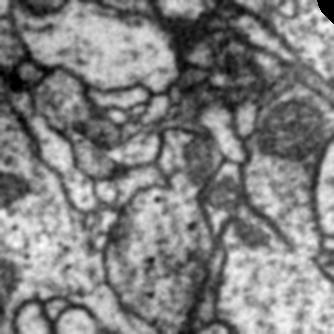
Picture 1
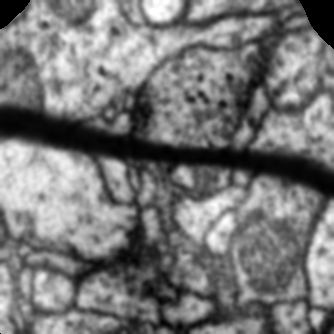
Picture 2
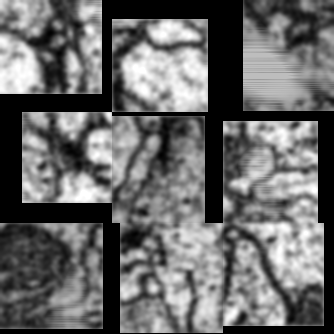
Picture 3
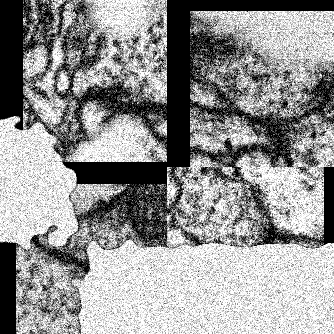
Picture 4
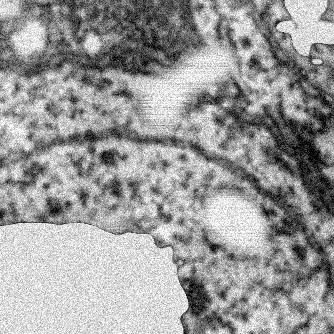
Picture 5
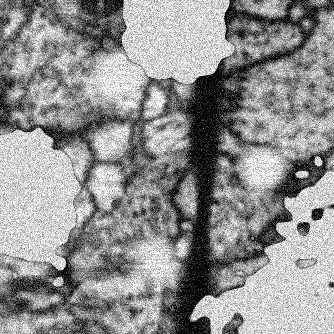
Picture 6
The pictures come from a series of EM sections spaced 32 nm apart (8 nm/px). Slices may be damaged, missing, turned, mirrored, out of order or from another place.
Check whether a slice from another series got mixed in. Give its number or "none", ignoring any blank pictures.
5

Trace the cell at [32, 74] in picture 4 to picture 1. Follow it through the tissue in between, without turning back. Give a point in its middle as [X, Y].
[243, 120]

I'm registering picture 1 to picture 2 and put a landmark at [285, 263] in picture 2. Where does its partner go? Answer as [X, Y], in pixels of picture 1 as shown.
[312, 133]

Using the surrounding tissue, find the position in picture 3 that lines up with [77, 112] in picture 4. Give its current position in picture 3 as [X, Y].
[117, 23]

